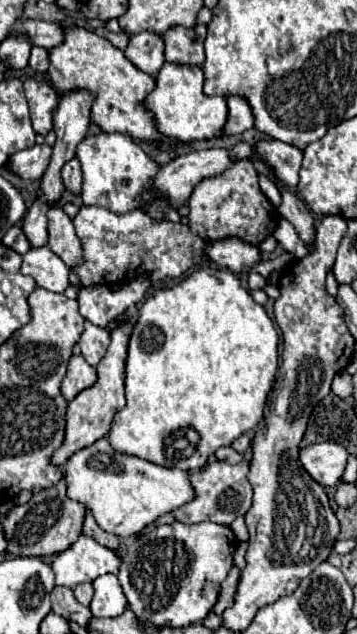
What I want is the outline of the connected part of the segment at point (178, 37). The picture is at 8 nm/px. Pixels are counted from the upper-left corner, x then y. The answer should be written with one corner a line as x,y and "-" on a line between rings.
171,27
167,33
163,33
163,41
165,41
165,59
169,63
201,65
205,61
203,41
197,37
193,29

